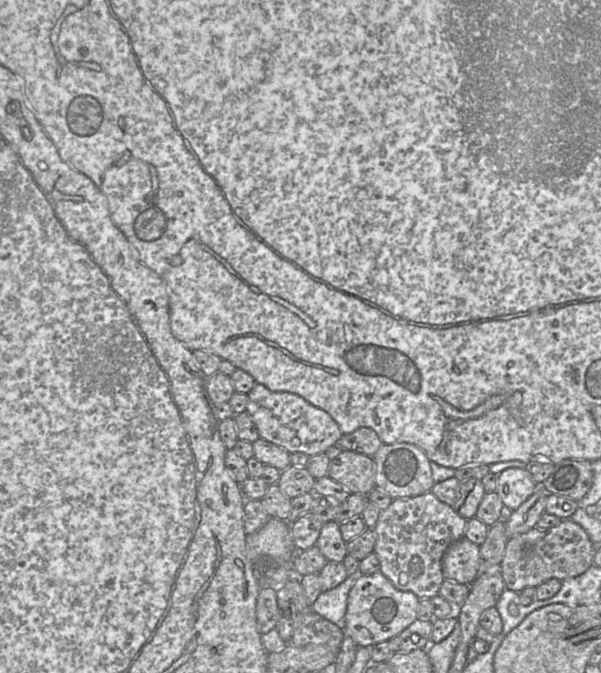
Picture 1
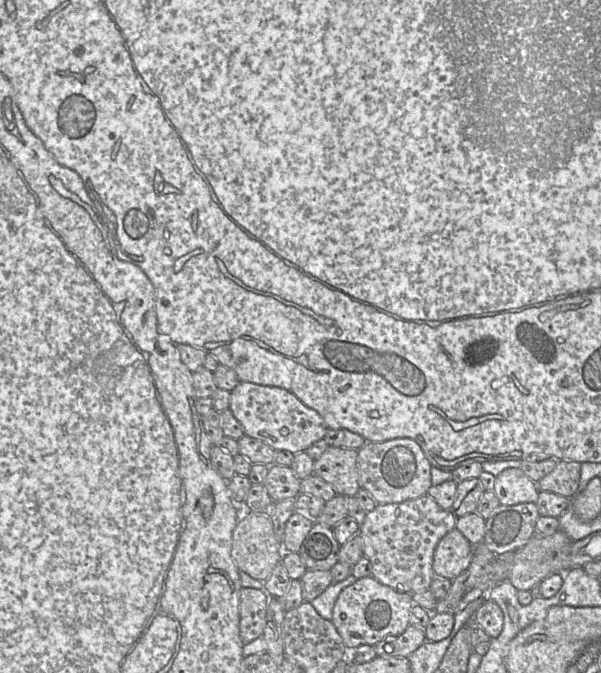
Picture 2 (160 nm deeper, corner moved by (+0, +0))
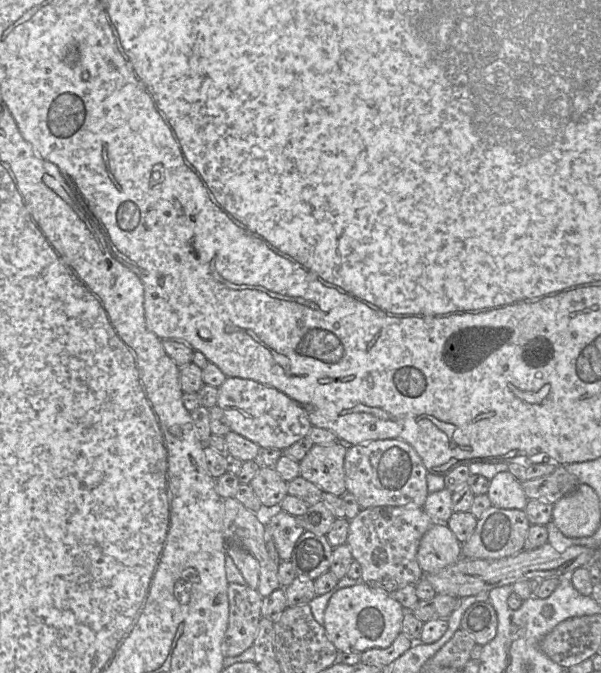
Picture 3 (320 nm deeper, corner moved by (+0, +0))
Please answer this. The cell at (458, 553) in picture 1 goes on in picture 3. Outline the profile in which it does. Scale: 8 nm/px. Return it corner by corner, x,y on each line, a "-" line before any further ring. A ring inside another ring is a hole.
432,524
420,540
418,564
424,573
438,572
461,558
461,546
447,524

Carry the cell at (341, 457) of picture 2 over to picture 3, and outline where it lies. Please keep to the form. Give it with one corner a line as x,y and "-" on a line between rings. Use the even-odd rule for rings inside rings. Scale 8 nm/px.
336,441
314,444
299,461
300,476
323,492
342,496
346,491
344,460
347,445

